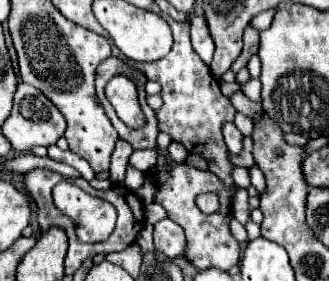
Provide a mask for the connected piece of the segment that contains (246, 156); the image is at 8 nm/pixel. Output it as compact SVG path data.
M250 136L243 137L243 150L241 151L241 154L237 156L229 154L231 163L234 166L246 167L246 168L255 166L255 161L252 155L253 141L251 139L252 138Z

